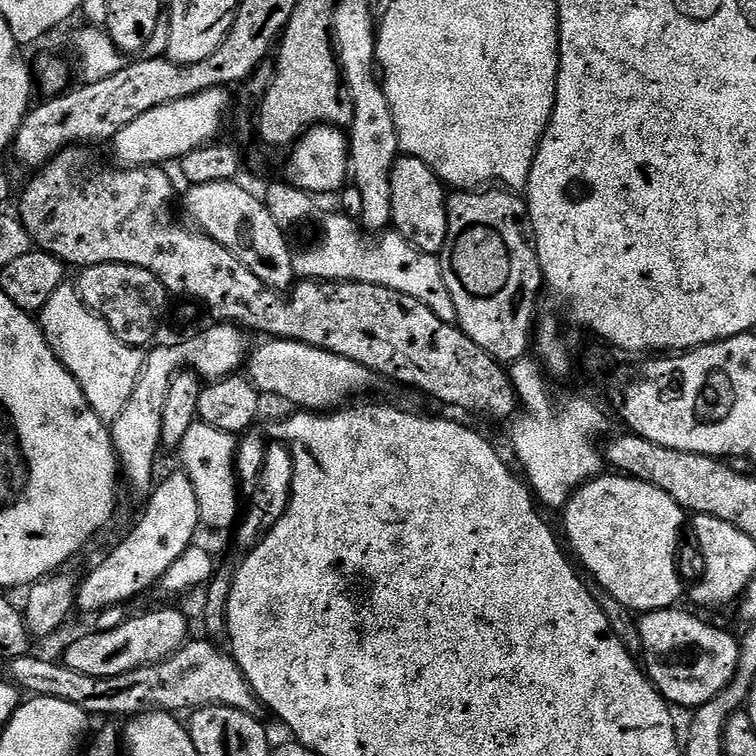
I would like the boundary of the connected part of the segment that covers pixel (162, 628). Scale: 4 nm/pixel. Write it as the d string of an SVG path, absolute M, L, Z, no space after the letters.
M164 608L161 612L144 612L133 620L124 620L105 632L92 632L89 636L80 636L64 652L62 663L70 670L78 670L82 674L90 674L94 678L110 678L114 674L126 674L130 670L138 670L147 664L157 664L172 656L189 639L188 620L180 612L172 608Z

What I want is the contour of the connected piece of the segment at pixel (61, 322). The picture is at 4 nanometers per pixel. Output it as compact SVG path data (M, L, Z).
M72 282L60 284L50 294L50 302L38 313L38 323L62 366L82 386L82 394L86 394L86 402L90 402L94 412L106 422L116 420L126 402L130 402L130 394L134 394L134 386L144 369L145 353L120 341L103 317L95 316L84 305Z

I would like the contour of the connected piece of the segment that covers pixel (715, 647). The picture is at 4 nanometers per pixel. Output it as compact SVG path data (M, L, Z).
M673 606L645 612L639 617L646 675L669 705L677 709L695 710L706 706L730 686L740 665L740 640L724 628L699 620L697 613L692 612Z

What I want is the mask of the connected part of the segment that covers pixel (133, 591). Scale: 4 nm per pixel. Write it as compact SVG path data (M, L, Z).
M182 470L172 472L164 481L157 483L151 489L147 497L148 506L144 510L144 517L132 528L132 533L124 540L121 548L116 548L85 580L79 581L76 590L75 611L79 612L104 612L107 608L112 608L115 604L124 604L127 600L132 600L135 596L140 596L143 592L148 592L152 587L159 585L163 581L166 570L182 558L182 554L188 548L193 547L196 531L201 531L202 525L198 514L198 497L194 494L194 482Z

